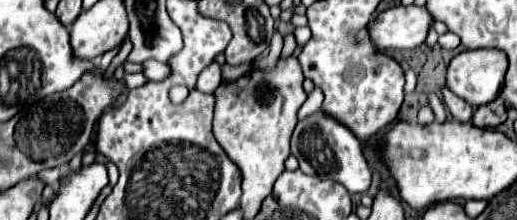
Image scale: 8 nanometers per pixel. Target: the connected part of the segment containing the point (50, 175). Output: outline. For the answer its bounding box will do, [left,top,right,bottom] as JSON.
[37,168,61,189]

